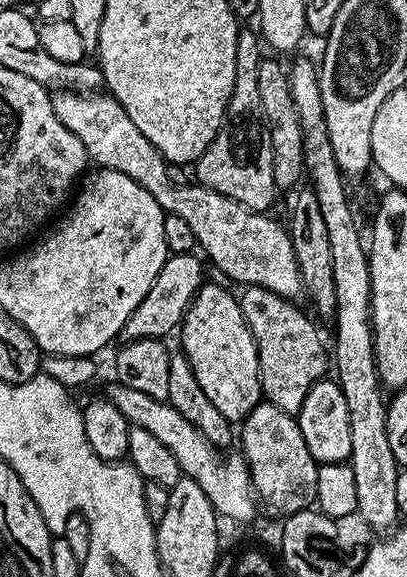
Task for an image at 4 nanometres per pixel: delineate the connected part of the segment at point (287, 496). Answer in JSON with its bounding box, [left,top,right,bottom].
[240,402,318,518]

